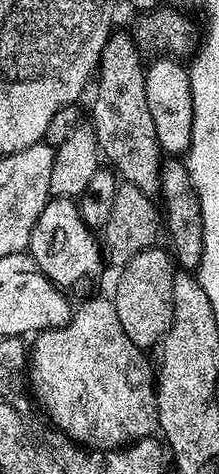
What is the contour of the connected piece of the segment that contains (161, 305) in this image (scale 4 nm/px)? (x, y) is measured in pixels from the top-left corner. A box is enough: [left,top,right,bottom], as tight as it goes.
[113,247,177,351]

